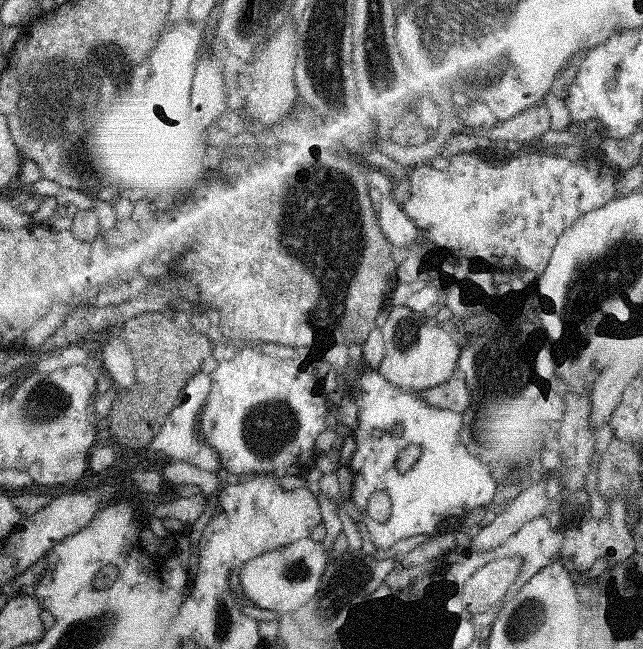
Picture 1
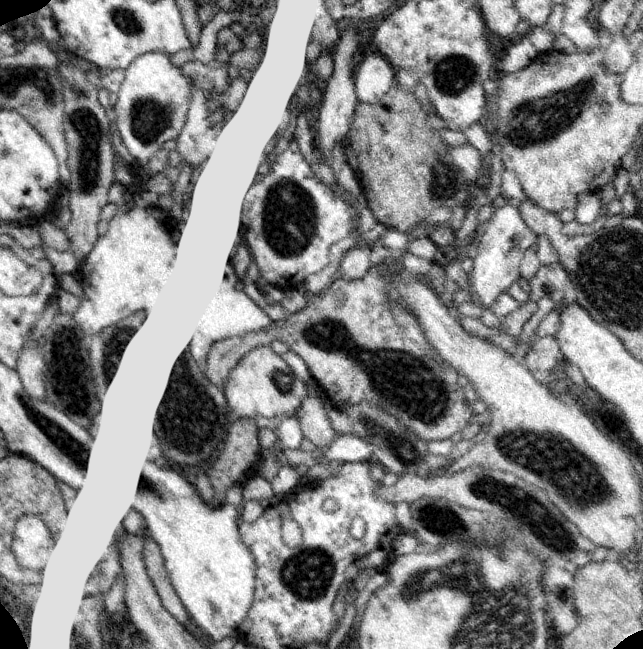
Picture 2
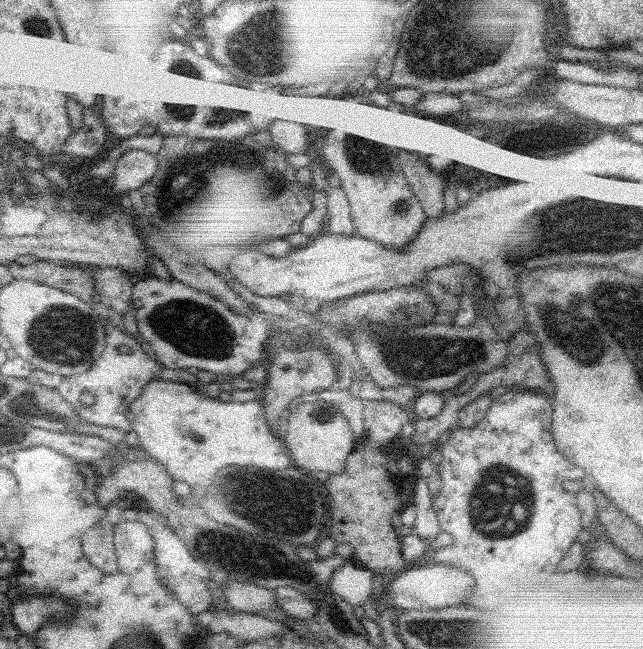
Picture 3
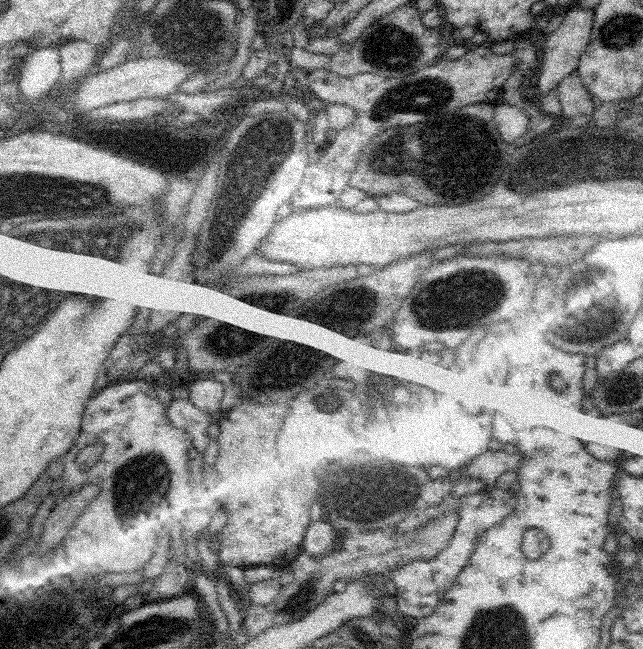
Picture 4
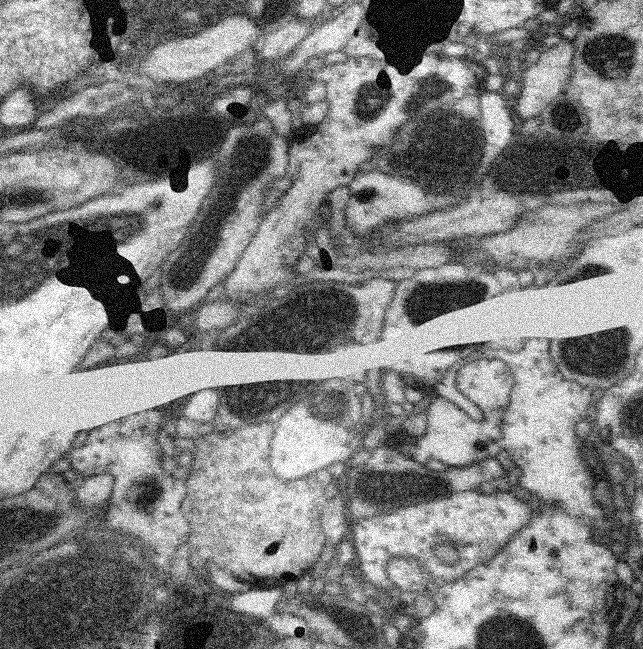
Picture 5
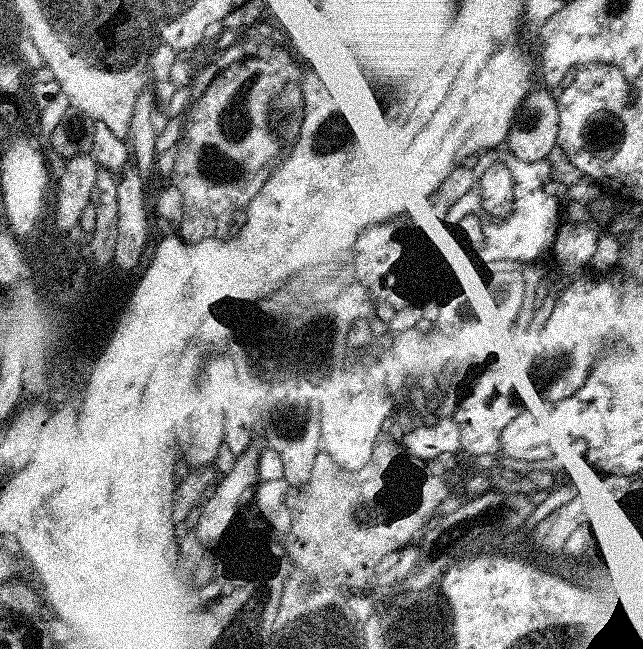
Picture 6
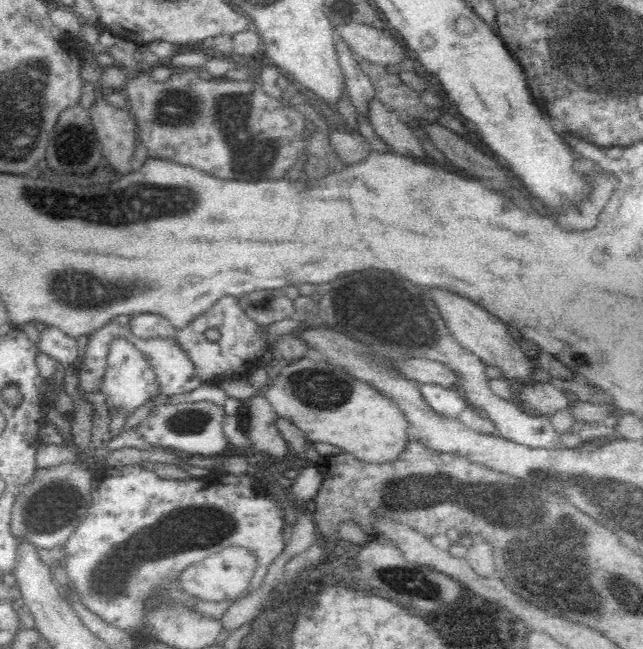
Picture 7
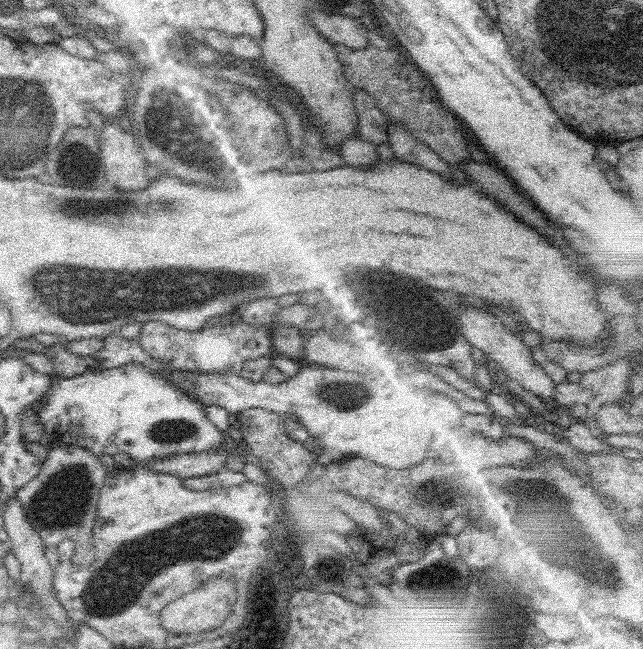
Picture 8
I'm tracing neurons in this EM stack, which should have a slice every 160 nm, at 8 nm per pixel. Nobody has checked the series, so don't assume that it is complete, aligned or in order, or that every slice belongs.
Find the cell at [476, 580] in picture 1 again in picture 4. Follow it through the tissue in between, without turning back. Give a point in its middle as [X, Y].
[525, 634]

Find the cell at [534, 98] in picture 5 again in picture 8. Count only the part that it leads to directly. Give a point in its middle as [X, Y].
[125, 167]

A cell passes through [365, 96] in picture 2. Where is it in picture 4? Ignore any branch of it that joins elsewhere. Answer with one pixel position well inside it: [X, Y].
[512, 123]

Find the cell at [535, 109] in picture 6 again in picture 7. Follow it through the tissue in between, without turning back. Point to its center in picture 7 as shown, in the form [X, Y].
[53, 342]

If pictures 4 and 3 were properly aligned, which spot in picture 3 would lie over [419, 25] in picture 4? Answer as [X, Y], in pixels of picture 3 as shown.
[230, 24]

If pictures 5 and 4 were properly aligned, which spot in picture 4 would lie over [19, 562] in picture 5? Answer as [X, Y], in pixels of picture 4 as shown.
[16, 561]

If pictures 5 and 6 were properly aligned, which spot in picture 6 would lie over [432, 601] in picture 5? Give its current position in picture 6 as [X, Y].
[578, 428]

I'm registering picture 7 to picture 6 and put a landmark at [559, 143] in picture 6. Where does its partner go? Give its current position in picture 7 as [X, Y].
[43, 362]

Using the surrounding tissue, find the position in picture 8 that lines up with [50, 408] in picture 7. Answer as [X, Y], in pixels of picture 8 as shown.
[55, 415]

